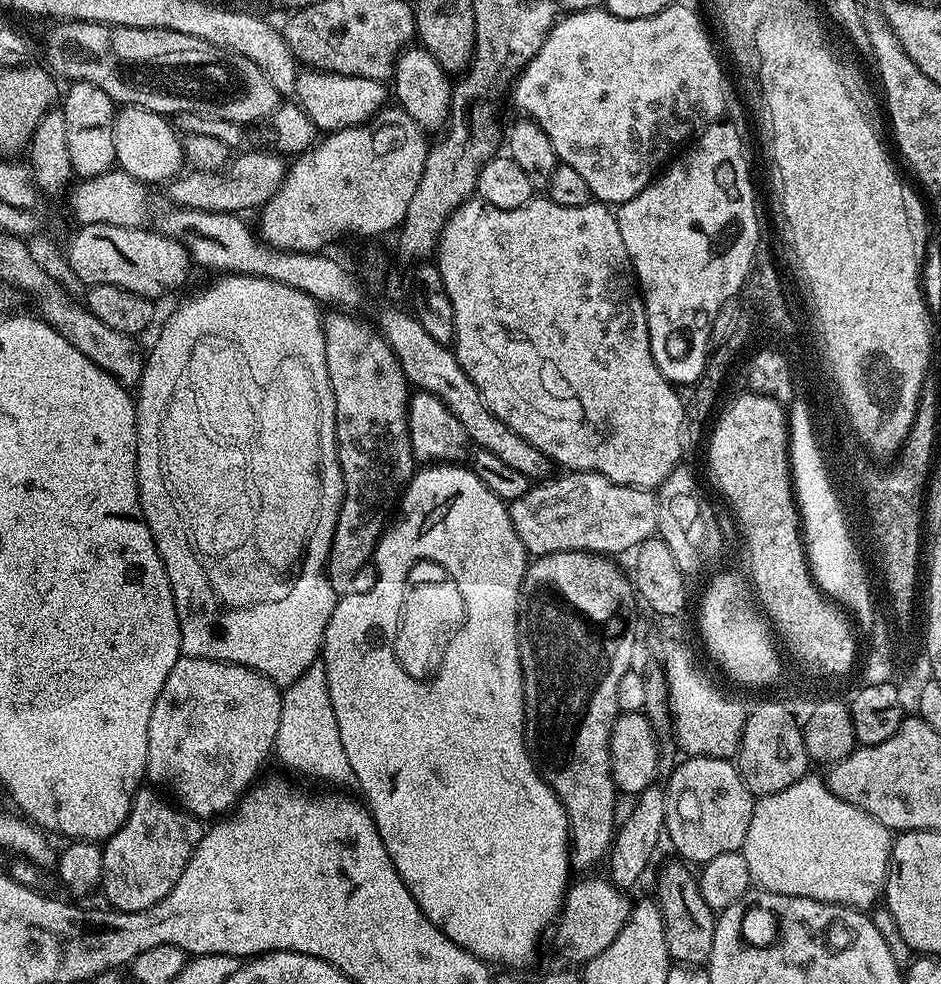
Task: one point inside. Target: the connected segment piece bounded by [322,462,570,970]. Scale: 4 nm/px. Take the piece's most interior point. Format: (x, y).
(478, 837)

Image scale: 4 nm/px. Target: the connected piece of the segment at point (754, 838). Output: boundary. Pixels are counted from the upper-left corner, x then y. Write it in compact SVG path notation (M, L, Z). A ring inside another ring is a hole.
M805 774L794 786L753 803L742 849L752 883L765 892L871 909L881 899L888 878L893 833L866 810L838 798L821 777L812 775Z

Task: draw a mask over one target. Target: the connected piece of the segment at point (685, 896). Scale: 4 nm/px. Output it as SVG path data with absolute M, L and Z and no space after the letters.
M675 863L661 870L654 893L664 919L668 954L677 965L704 966L710 958L710 946L714 944L716 916L714 910L706 906L706 898L702 898L697 877L691 872L693 869L687 863Z

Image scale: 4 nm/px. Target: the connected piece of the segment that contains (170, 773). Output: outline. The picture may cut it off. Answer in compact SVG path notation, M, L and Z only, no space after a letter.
M181 655L180 660L174 662L174 670L170 670L170 674L166 678L166 686L162 686L162 694L158 694L158 698L154 702L154 710L150 710L147 779L149 781L152 779L153 782L151 781L151 783L153 785L161 784L161 786L156 786L163 789L179 807L183 808L191 816L197 818L205 818L204 816L212 816L211 818L223 817L239 801L240 797L248 791L253 781L261 775L259 772L260 767L264 764L264 759L273 755L276 746L276 735L278 734L278 722L282 718L281 695L281 689L273 680L266 679L261 672L255 672L252 668L247 668L241 664L228 664L224 660L207 660L197 656Z

